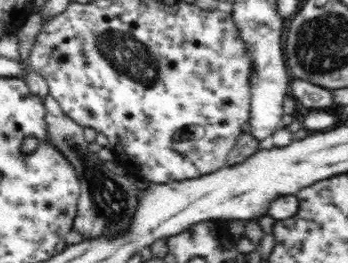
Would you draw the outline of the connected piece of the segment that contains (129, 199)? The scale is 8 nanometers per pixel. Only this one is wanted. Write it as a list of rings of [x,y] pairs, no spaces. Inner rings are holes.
[[[49,93],[43,98],[45,104],[45,122],[47,122],[47,136],[55,144],[55,148],[69,160],[75,168],[80,181],[80,194],[77,202],[77,215],[73,227],[81,233],[84,239],[93,237],[117,237],[125,233],[131,225],[137,211],[136,184],[127,176],[117,175],[111,171],[111,165],[98,157],[97,153],[89,151],[84,127],[75,123],[73,119],[61,109],[59,102]]]

